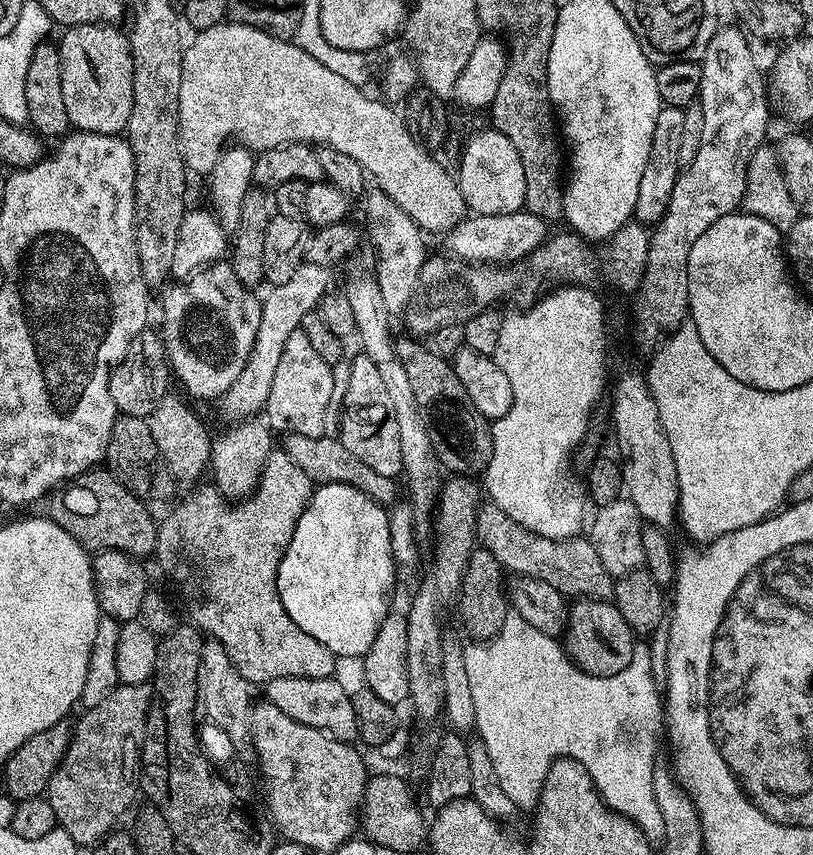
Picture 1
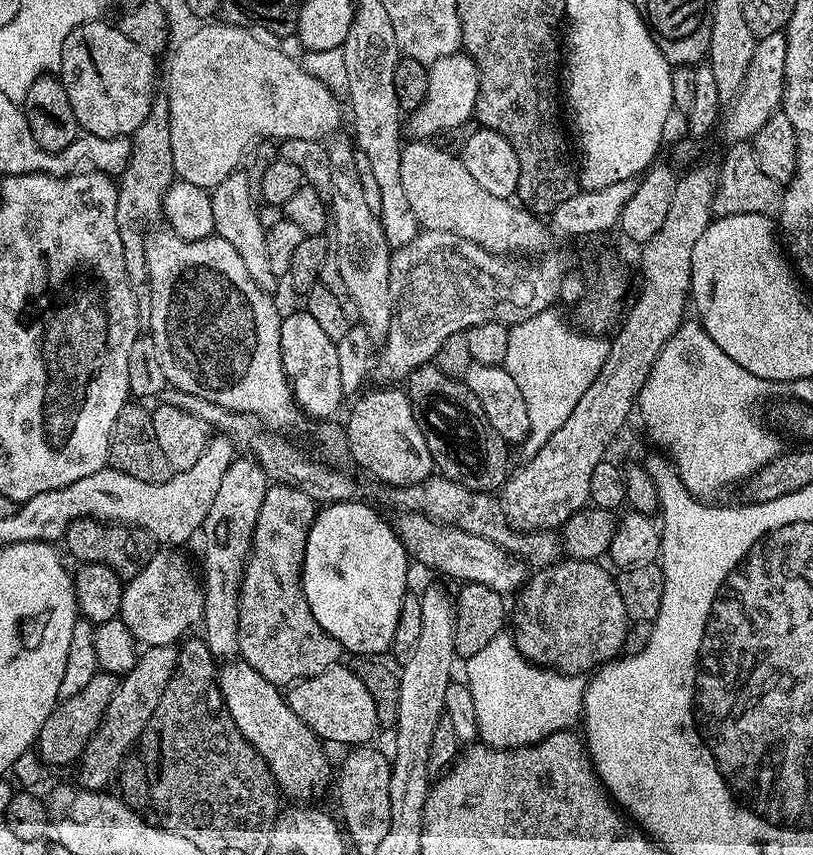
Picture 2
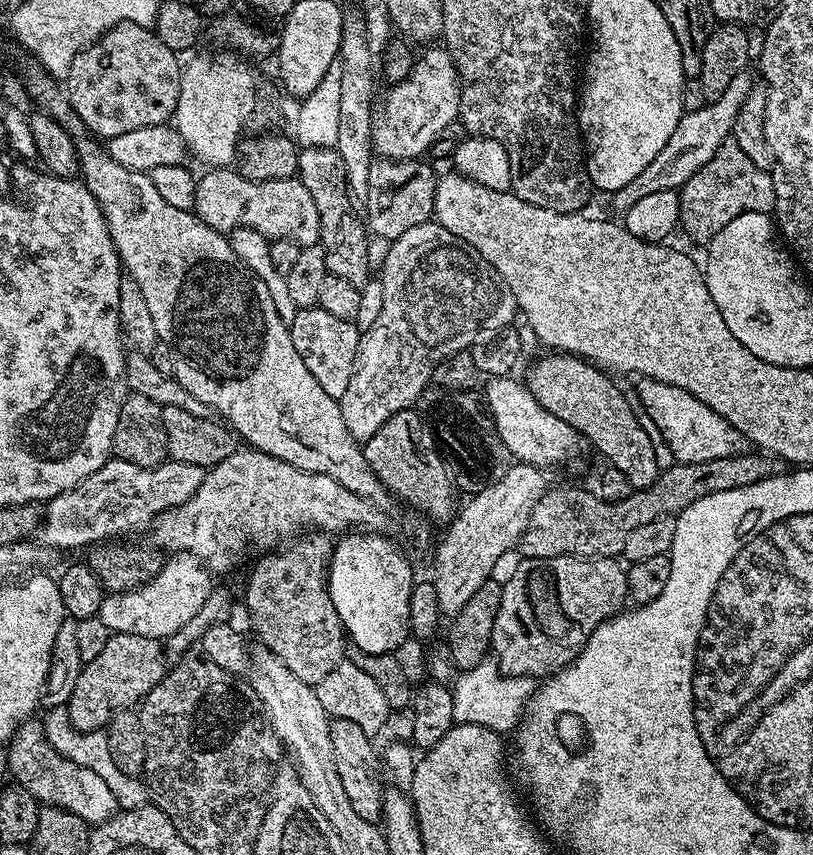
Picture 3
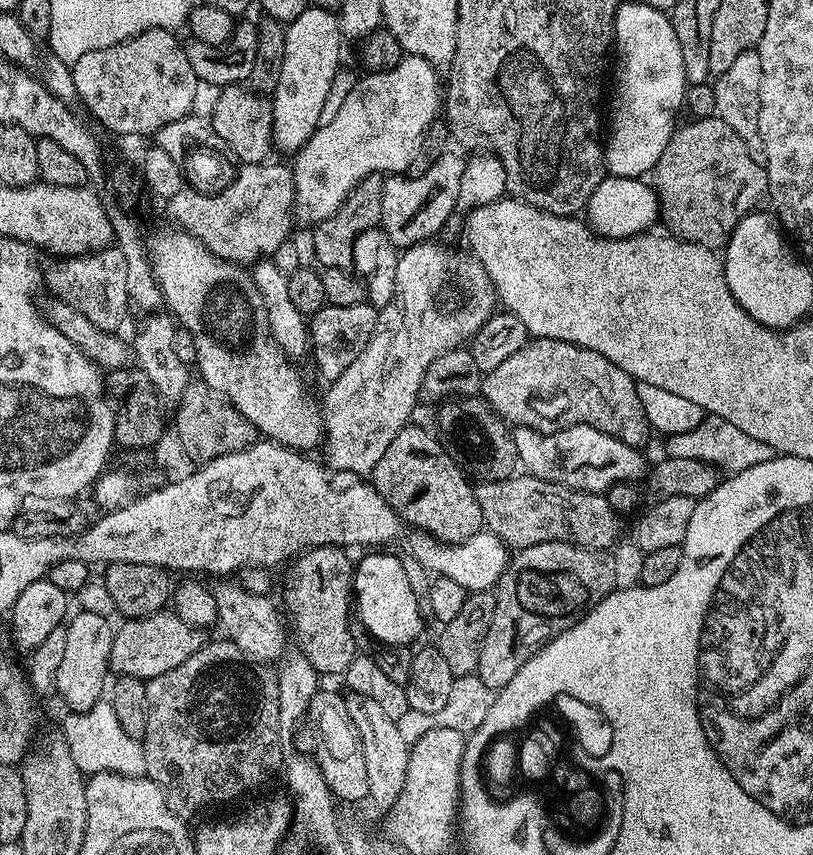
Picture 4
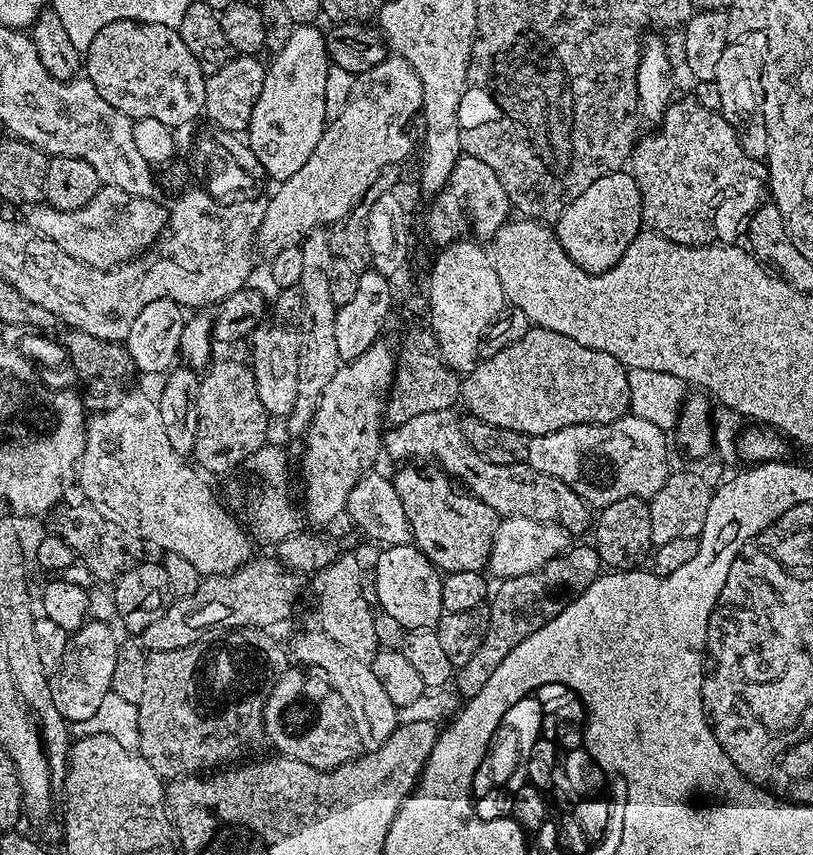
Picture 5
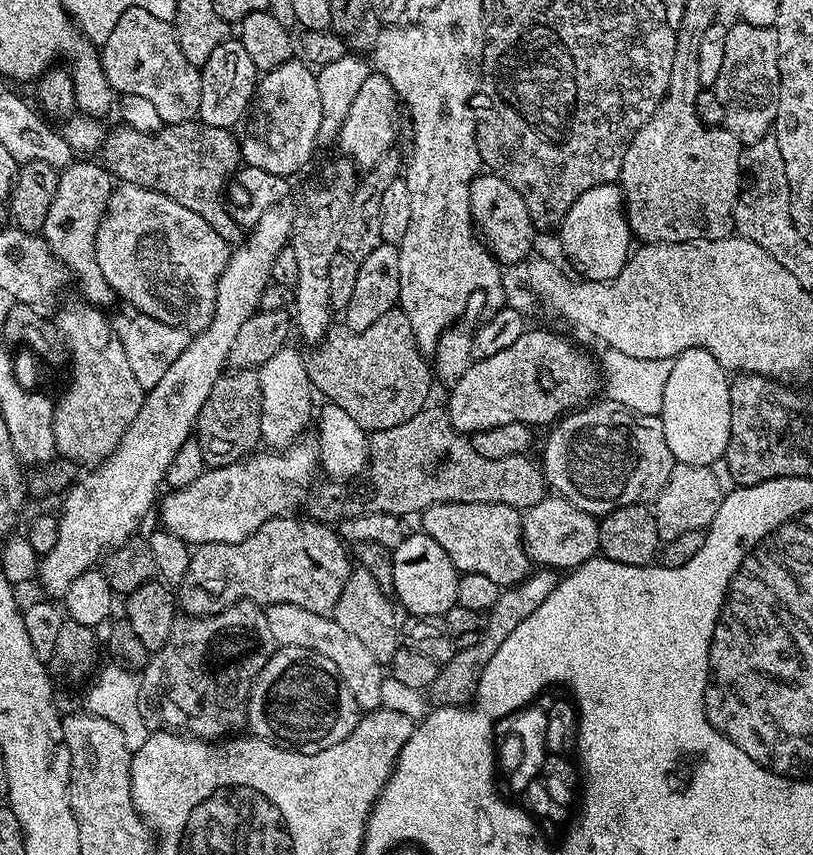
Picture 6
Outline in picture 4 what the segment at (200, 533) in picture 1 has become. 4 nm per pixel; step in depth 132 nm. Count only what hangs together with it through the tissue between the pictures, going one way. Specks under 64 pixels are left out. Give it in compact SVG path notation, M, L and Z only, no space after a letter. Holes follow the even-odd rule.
M335 544L309 548L295 557L292 573L284 584L283 607L286 612L288 607L292 624L296 627L295 643L321 674L347 672L350 662L358 655L352 624L348 621L348 612L350 616L354 608L354 560L348 556L351 555Z

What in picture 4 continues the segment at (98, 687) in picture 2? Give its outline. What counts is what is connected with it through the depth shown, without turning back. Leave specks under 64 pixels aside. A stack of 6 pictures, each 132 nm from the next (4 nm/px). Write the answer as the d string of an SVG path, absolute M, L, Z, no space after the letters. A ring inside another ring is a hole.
M172 610L128 618L123 623L121 628L115 629L110 649L109 669L116 676L133 676L145 682L153 680L158 674L166 674L166 670L174 670L174 666L182 666L182 662L198 651L202 643L201 629L182 622Z

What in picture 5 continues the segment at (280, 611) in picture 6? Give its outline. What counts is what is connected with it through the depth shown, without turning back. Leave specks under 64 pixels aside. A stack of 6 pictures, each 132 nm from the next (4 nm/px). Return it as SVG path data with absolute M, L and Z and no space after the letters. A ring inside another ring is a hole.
M319 630L298 633L292 640L292 648L290 644L290 656L297 665L319 670L332 688L338 690L338 694L342 698L342 702L346 702L346 710L350 710L350 718L358 730L361 749L371 750L382 746L382 742L386 742L386 738L390 738L390 734L394 734L394 730L398 727L397 706L394 702L390 702L390 697L386 695L382 682L378 682L369 661L346 658L344 649L339 648L326 633Z

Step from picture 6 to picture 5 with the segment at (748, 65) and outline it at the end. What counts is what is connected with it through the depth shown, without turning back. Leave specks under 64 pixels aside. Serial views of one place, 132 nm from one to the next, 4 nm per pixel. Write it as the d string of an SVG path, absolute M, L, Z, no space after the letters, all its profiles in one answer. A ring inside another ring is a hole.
M751 32L745 36L735 37L722 50L722 59L718 62L716 85L718 95L722 97L720 115L730 122L730 126L738 134L738 142L742 142L742 150L750 154L750 158L764 162L768 158L768 135L762 115L762 104L758 99L758 81L762 74L762 66L766 58L766 34Z

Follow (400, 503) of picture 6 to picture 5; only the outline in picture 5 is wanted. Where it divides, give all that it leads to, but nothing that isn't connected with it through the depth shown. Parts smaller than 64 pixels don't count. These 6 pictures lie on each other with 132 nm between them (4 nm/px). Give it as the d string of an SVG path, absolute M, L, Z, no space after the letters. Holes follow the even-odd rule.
M452 408L430 410L430 414L418 414L418 418L410 418L401 424L392 424L389 427L389 432L387 429L383 433L383 451L386 456L388 452L390 459L400 460L396 462L434 462L436 467L443 470L447 476L452 477L453 481L459 482L473 496L486 502L486 506L490 506L496 511L497 517L525 516L540 520L542 523L558 524L569 534L584 532L587 528L589 531L590 516L588 520L588 512L590 513L590 506L581 496L574 494L574 490L570 490L570 486L566 486L566 482L558 482L558 478L550 478L546 474L534 470L527 462L498 466L494 462L482 458L482 454L478 454L478 450L474 450L474 446L470 446L470 442L466 442L466 434L462 434L460 425L461 417L455 416L454 413Z

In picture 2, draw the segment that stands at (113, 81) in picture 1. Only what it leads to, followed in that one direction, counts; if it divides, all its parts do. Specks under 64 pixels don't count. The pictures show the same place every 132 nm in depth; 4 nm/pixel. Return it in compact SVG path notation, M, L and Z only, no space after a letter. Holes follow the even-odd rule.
M103 19L87 20L85 24L79 24L74 30L70 30L70 34L62 46L58 79L62 82L62 86L66 90L66 98L70 98L70 107L74 109L74 118L80 123L81 129L87 135L97 136L98 138L131 137L132 133L138 130L138 126L142 126L142 122L146 122L146 114L150 114L150 110L152 109L152 101L154 99L152 91L156 88L156 64L152 60L155 59L153 53L142 50L142 46L137 46L134 42L130 42L130 38L126 38L126 34L122 34L122 30L115 23L104 23Z

